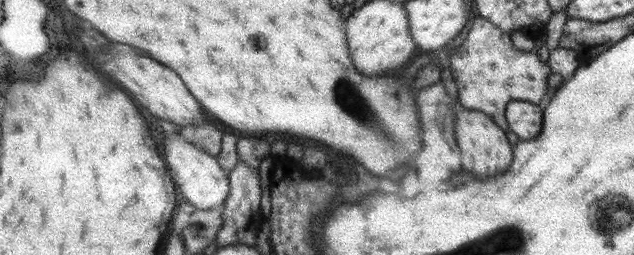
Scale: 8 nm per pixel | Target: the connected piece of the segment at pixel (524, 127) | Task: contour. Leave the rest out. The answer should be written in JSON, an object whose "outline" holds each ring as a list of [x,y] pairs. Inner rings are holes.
{"outline":[[[510,102],[506,106],[506,122],[518,140],[532,140],[542,130],[544,110],[530,102]]]}

